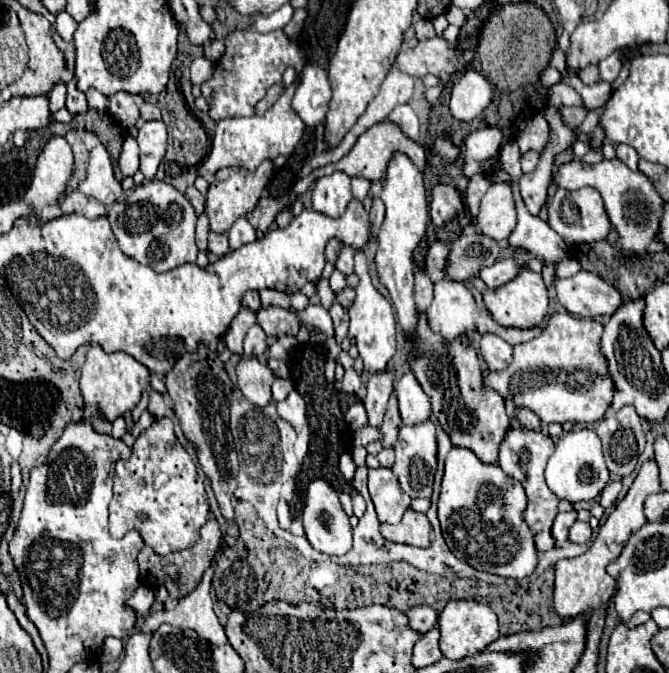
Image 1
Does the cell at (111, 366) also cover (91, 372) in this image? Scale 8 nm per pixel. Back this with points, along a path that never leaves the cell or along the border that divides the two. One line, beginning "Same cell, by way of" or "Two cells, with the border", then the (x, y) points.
Same cell, by way of (101, 374)

